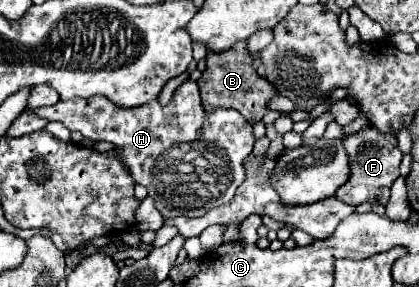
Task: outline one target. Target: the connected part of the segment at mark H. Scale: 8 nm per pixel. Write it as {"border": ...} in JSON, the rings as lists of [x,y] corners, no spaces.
{"border":[[[186,79],[176,89],[172,103],[166,107],[162,107],[156,101],[156,103],[150,103],[150,107],[140,107],[138,111],[118,111],[118,107],[110,107],[106,99],[90,97],[90,99],[60,101],[50,107],[24,109],[24,113],[34,113],[48,121],[60,121],[70,131],[80,131],[88,139],[114,143],[120,159],[126,161],[130,175],[134,175],[134,181],[144,187],[150,187],[148,195],[154,199],[156,209],[162,213],[162,217],[178,217],[178,215],[202,217],[210,209],[228,203],[234,197],[234,191],[238,189],[238,185],[246,177],[244,161],[252,153],[252,147],[254,147],[252,125],[246,123],[246,119],[234,109],[220,109],[208,115],[202,109],[198,85],[192,79]]]}

